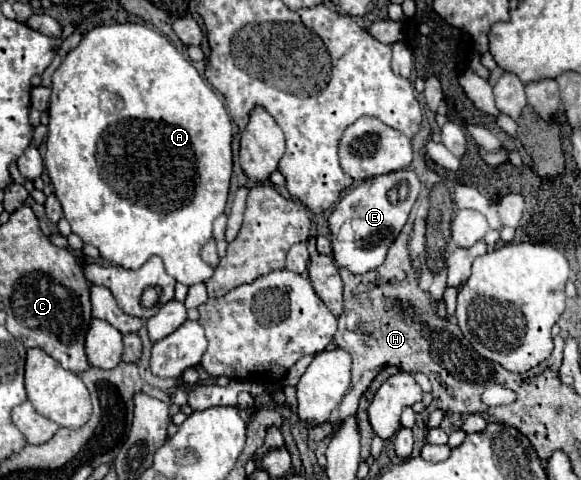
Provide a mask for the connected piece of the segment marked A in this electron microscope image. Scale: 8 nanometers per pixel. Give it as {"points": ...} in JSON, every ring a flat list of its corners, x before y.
{"points":[[132,22,98,26,90,30,82,38,82,42,72,52,68,52,68,56,52,76,52,96,50,96,48,116,50,122,48,122,44,164,54,184,54,194,62,204,64,218,72,226,72,232,78,234,84,244,96,246,104,260,130,270,140,268,150,256,160,256,164,260,166,272,176,282,184,282,186,286,206,282,208,278,212,278,214,266,210,266,200,258,200,248,212,238,212,222,226,208,230,178,232,178,232,122,216,90,198,74,194,64,168,42,164,34,156,32,154,28,132,24]]}

